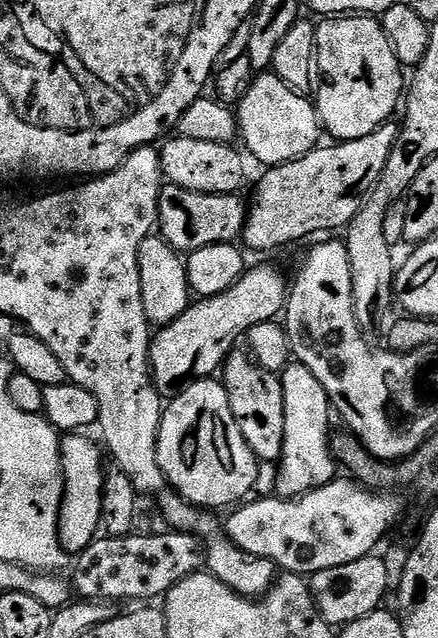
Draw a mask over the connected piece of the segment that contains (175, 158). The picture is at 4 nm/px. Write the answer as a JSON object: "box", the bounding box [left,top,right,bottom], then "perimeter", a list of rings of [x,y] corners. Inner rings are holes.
{"box":[160,135,246,196],"perimeter":[[[175,135],[167,139],[160,148],[162,175],[173,187],[189,192],[225,196],[237,193],[238,187],[246,180],[246,164],[242,161],[243,153],[238,153],[236,149],[234,144],[200,142],[196,138]]]}

